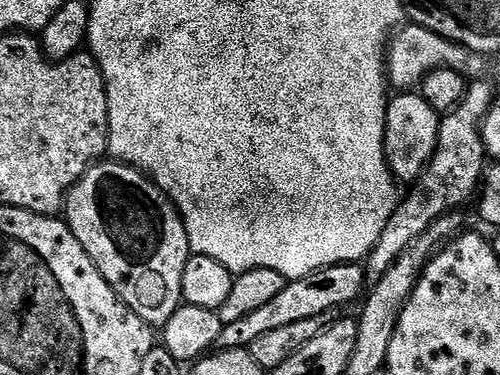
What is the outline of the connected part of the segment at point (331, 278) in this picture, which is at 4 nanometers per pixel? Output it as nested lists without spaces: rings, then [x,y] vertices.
[[[354,261],[344,265],[330,265],[296,281],[288,281],[285,291],[280,291],[265,307],[225,325],[219,336],[218,348],[250,349],[253,339],[258,339],[269,331],[277,331],[277,327],[289,327],[289,323],[313,319],[313,315],[321,315],[321,311],[342,310],[343,305],[351,305],[355,300],[358,302],[364,296],[368,285],[366,268]]]

